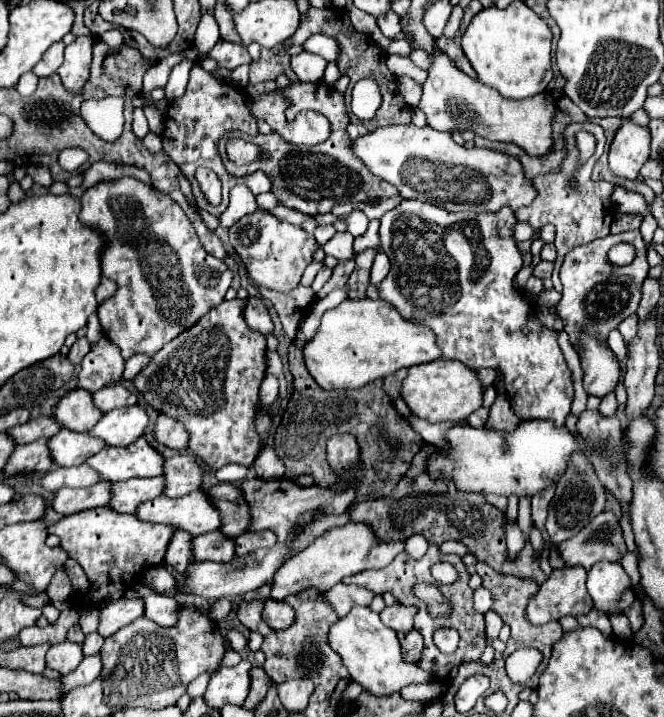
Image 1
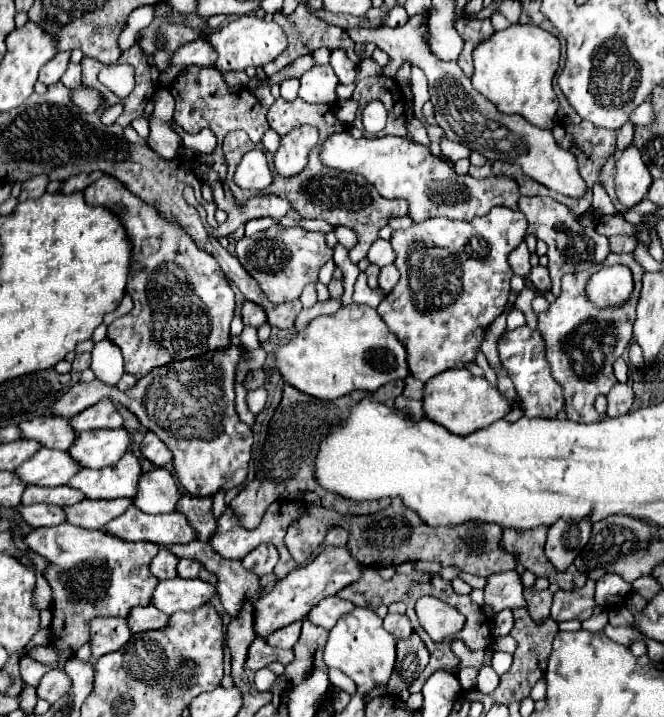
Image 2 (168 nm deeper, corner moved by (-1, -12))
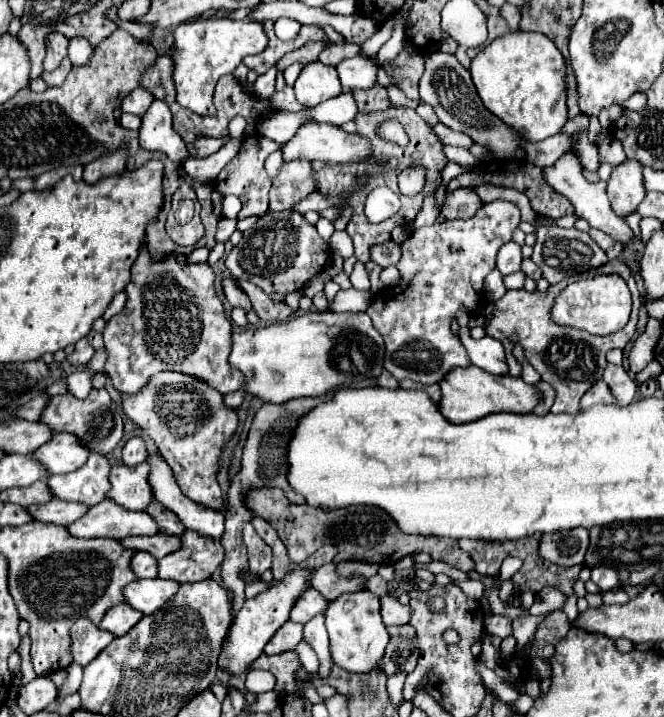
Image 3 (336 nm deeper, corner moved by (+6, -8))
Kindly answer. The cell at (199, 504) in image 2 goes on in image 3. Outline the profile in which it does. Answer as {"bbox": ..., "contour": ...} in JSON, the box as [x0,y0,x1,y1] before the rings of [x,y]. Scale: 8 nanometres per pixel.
{"bbox":[147,500,185,536],"contour":[[[157,500],[151,502],[151,506],[147,508],[147,512],[157,520],[157,524],[161,526],[163,534],[175,534],[181,536],[185,532],[185,526],[177,520],[177,516],[173,512],[169,512],[163,504],[159,504]]]}

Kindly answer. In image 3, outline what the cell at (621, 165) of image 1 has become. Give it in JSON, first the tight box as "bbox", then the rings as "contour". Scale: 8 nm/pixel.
{"bbox":[607,160,645,218],"contour":[[[625,160],[623,164],[615,166],[607,184],[607,194],[617,216],[627,218],[629,214],[633,214],[645,198],[641,164],[637,164],[635,160]]]}

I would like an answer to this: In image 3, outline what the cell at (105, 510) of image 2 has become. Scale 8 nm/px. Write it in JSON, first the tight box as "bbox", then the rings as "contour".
{"bbox":[27,500,87,526],"contour":[[[49,500],[45,504],[35,504],[27,508],[29,516],[35,522],[43,522],[43,524],[59,524],[59,526],[69,526],[73,520],[85,516],[87,506],[85,504],[73,504],[73,502],[65,502],[65,500]]]}

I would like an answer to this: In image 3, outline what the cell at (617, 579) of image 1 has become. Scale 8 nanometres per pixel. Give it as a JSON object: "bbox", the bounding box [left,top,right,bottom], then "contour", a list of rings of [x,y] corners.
{"bbox":[591,564,621,592],"contour":[[[599,564],[599,566],[593,566],[593,568],[591,568],[591,580],[593,580],[603,592],[607,592],[607,590],[611,590],[611,588],[615,588],[615,586],[621,584],[617,570],[611,568],[611,566],[605,566],[605,564]]]}

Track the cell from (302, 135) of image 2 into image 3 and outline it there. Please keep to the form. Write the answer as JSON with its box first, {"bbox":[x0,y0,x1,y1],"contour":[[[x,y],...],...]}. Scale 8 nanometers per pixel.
{"bbox":[269,160,317,212],"contour":[[[297,160],[283,164],[279,176],[273,180],[273,188],[269,194],[269,210],[279,212],[295,206],[299,200],[307,198],[317,190],[315,172],[311,168],[311,162]]]}

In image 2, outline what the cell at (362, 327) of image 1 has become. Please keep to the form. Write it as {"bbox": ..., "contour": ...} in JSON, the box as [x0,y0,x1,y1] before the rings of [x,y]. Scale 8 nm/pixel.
{"bbox":[276,304,410,400],"contour":[[[350,304],[332,316],[318,316],[276,354],[282,378],[318,400],[336,400],[352,390],[374,392],[392,380],[410,376],[404,344],[390,332],[376,308]]]}

